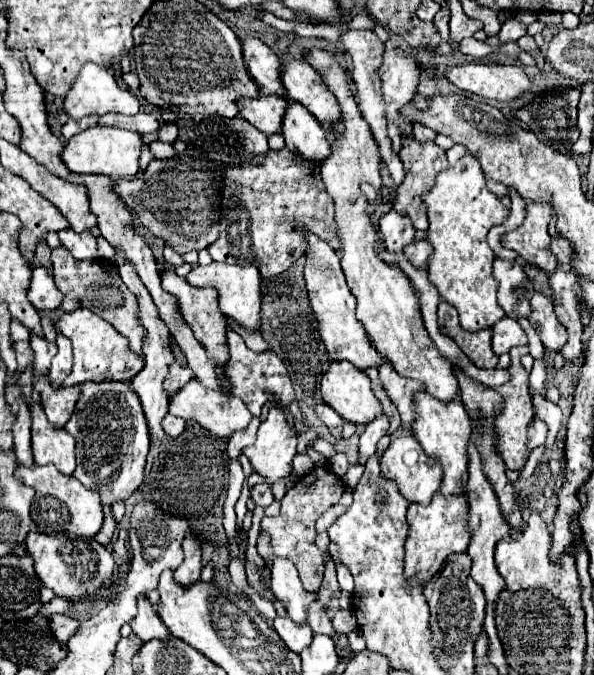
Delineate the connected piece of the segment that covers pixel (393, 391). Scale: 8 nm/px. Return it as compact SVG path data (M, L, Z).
M390 361L382 363L378 371L380 371L380 381L382 381L382 385L384 385L386 391L388 391L388 397L394 401L394 405L396 405L398 411L400 411L402 425L410 429L410 427L412 427L412 419L414 419L412 395L414 395L416 391L422 391L424 385L422 385L420 381L416 381L416 379L400 377Z

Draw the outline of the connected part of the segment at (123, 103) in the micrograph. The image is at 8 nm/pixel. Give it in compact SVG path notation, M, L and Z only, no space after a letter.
M88 61L80 67L80 71L78 71L76 79L72 81L68 93L64 95L64 113L72 119L82 119L82 117L92 115L92 113L96 113L96 115L104 115L104 113L136 115L138 111L140 111L140 103L138 103L136 95L132 95L128 91L122 91L116 85L114 75L108 69L104 69L104 67L100 67L92 61Z

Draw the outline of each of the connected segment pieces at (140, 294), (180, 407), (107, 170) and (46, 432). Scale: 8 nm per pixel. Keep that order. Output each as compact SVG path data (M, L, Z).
M116 253L116 261L118 265L118 273L124 281L124 285L128 289L132 289L132 293L136 295L138 299L138 315L140 315L140 323L144 323L144 329L148 331L148 343L144 343L144 369L132 379L132 387L134 391L138 393L140 401L142 401L142 409L144 409L144 415L146 415L146 423L148 423L148 431L150 435L160 443L166 433L162 429L162 419L164 415L168 413L168 395L162 387L162 381L166 379L166 373L168 373L168 365L174 361L170 349L168 349L168 339L170 339L170 331L168 327L164 327L164 321L158 317L158 311L156 311L156 305L152 303L152 297L148 293L148 289L144 287L144 283L140 281L140 277L136 275L136 271L132 271L132 267L128 267L128 263L124 263L124 259L120 259L120 253Z
M192 379L190 383L186 383L170 399L170 413L176 415L176 417L182 417L182 419L194 419L202 427L210 429L214 435L224 437L224 439L232 437L236 431L244 431L248 427L248 423L252 421L252 415L246 409L246 405L242 403L242 399L236 399L236 395L232 395L232 393L222 393L222 391L206 389L196 379Z
M90 127L74 135L62 149L60 159L70 171L76 173L98 173L110 179L132 179L138 173L138 157L140 157L142 139L134 131L118 129L118 127Z
M40 405L30 407L32 413L32 455L36 465L52 463L60 473L72 475L76 469L74 439L64 429L56 429L44 419Z

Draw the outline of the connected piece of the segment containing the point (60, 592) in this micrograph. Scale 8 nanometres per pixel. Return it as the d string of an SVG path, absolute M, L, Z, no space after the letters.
M32 529L24 545L28 553L34 557L36 575L58 597L78 601L84 595L96 593L100 587L106 585L106 581L110 585L114 579L114 569L116 569L114 557L96 539L68 539L68 535L50 537L50 535L40 535L36 529Z

